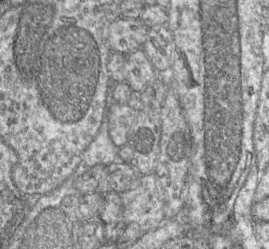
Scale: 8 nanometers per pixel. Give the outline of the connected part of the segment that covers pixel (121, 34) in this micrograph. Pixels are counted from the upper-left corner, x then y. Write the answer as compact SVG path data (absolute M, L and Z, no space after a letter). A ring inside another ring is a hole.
M119 17L108 27L107 43L110 50L124 55L142 49L149 28L139 19Z

